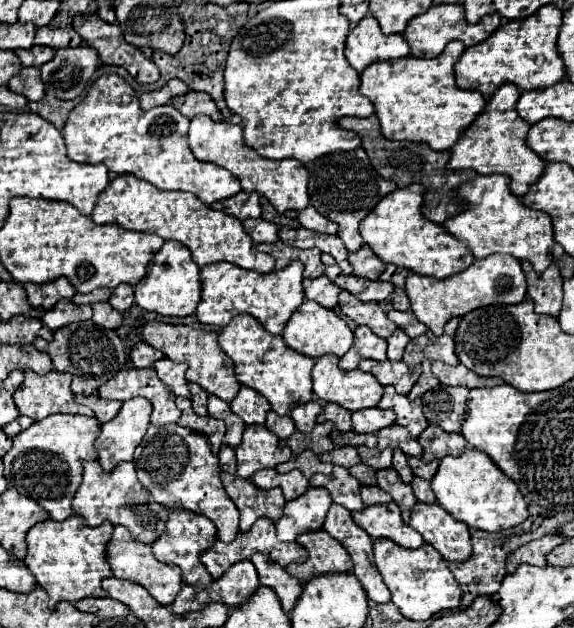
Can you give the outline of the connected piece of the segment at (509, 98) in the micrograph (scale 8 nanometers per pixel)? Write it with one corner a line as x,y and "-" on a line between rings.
503,84
489,98
479,120
475,120
475,124
467,130
467,134
463,134
459,142
455,142
455,146
451,148
451,158
447,162
447,168
451,170
471,168
477,174
505,174
511,180
509,182
511,192
521,198
529,190
529,186
539,180
545,162
539,160
539,156
525,144
529,124
517,114
515,110
517,100
519,100
519,90
515,88
515,84

